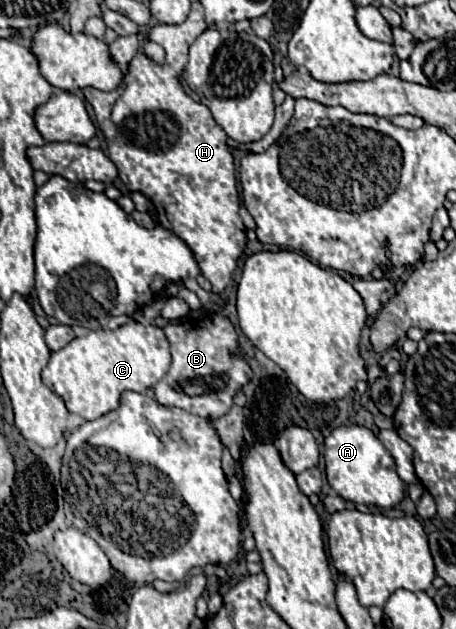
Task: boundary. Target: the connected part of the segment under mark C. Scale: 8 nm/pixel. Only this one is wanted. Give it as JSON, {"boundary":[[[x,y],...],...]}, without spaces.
{"boundary":[[[130,321],[114,331],[90,331],[52,353],[48,365],[42,369],[42,381],[64,399],[70,413],[92,421],[114,411],[124,391],[144,393],[148,387],[156,385],[166,375],[168,367],[170,349],[162,329]]]}

